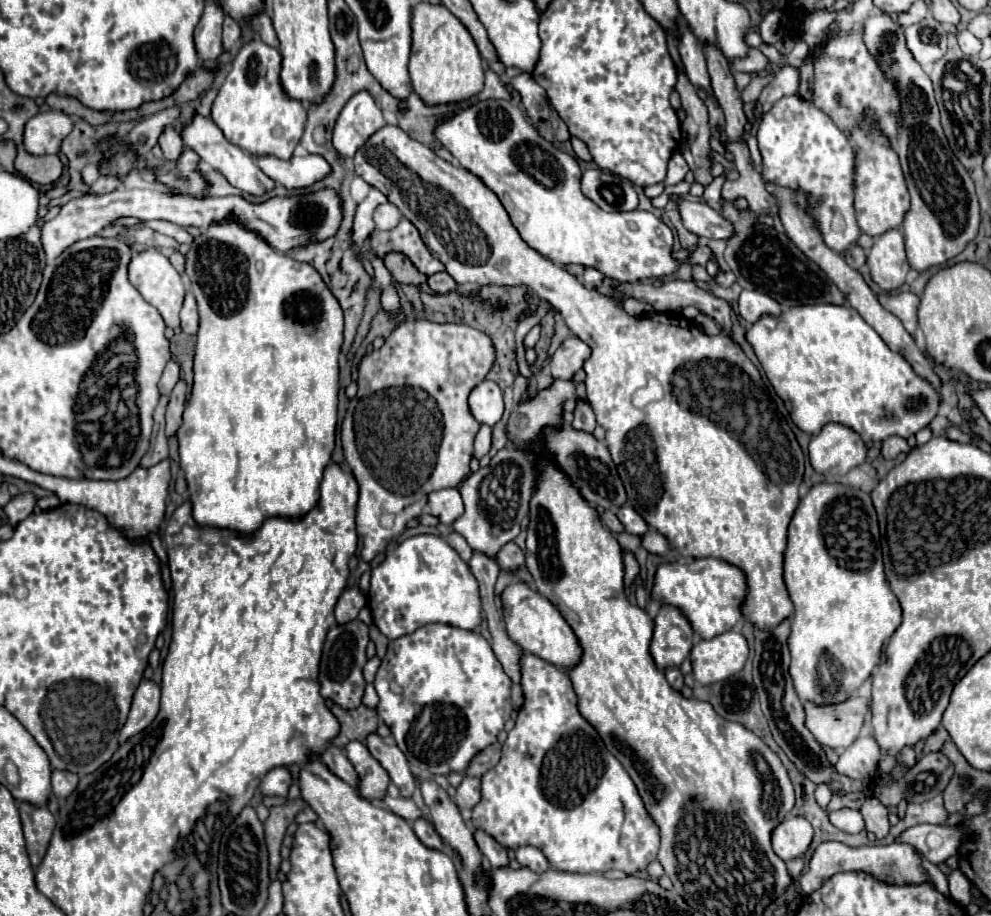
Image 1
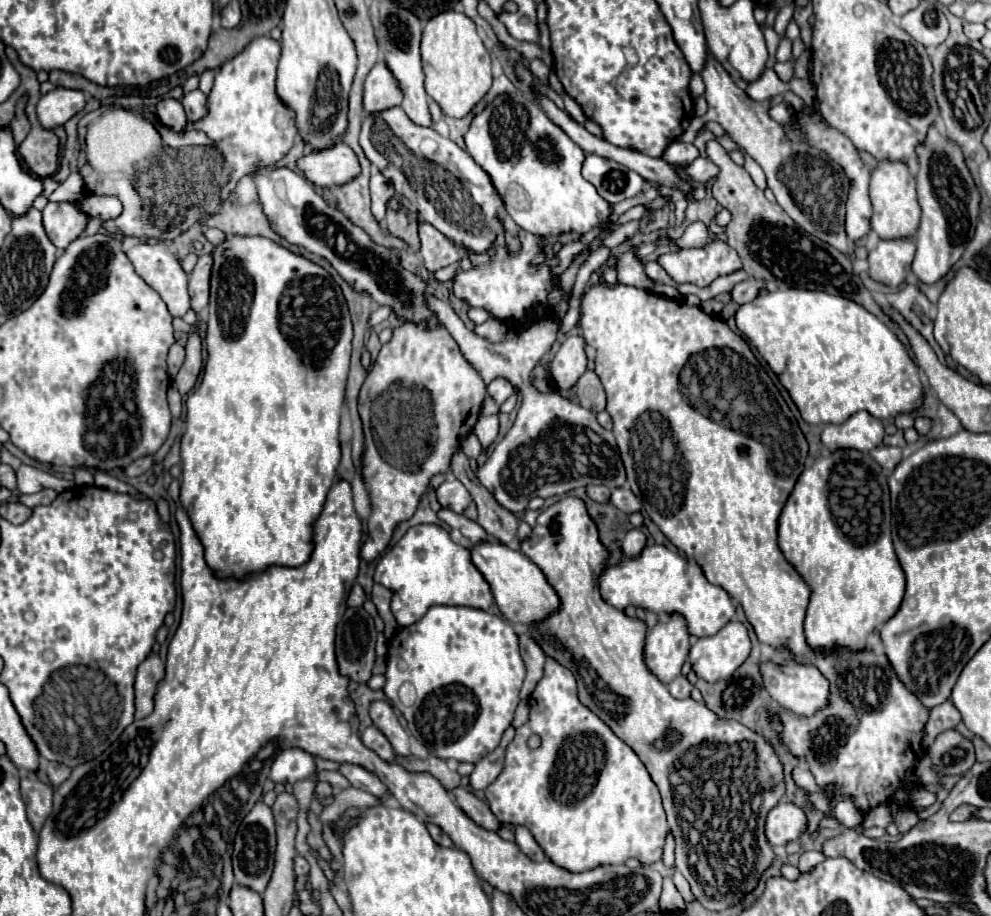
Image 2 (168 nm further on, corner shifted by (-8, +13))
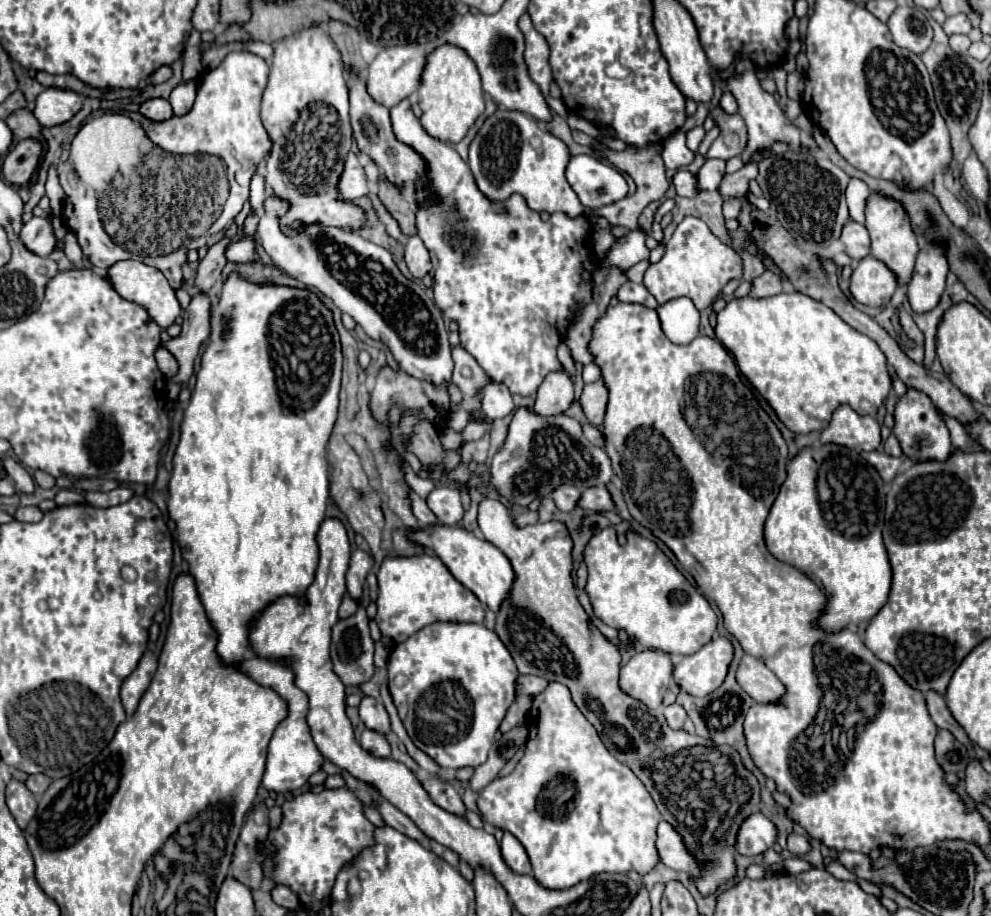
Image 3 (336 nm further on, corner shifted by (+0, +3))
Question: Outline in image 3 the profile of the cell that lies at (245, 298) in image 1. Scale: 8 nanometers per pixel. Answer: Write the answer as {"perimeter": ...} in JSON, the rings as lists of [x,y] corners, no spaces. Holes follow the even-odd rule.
{"perimeter":[[[232,274],[226,284],[222,286],[220,298],[212,304],[212,334],[208,338],[208,348],[202,354],[202,368],[198,372],[196,388],[192,392],[190,404],[184,410],[184,422],[180,426],[180,442],[174,454],[174,470],[168,484],[168,514],[176,522],[176,538],[182,550],[182,558],[188,562],[188,574],[196,582],[198,596],[206,610],[206,616],[212,628],[218,634],[216,654],[220,662],[226,666],[234,666],[242,674],[248,674],[256,684],[276,690],[280,698],[288,706],[286,718],[276,726],[274,736],[268,744],[268,758],[266,758],[266,772],[262,778],[262,786],[274,792],[294,792],[302,788],[308,778],[322,768],[322,754],[318,752],[310,726],[306,722],[308,714],[308,696],[294,684],[294,674],[284,658],[262,658],[252,650],[250,644],[250,626],[262,614],[264,608],[272,604],[272,598],[280,598],[284,594],[292,594],[294,598],[304,598],[304,590],[312,584],[316,574],[318,562],[318,546],[316,546],[316,532],[326,518],[326,502],[328,502],[328,462],[326,462],[326,444],[336,420],[338,412],[338,390],[340,390],[340,372],[342,372],[342,352],[340,352],[340,338],[332,320],[332,312],[320,302],[320,298],[308,290],[288,288],[288,286],[254,286],[248,284],[244,278]]]}

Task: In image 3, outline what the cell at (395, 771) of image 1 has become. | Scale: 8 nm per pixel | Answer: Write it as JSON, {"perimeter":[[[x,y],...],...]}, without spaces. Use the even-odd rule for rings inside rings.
{"perimeter":[[[364,696],[358,710],[366,728],[376,730],[380,734],[390,734],[390,718],[388,718],[388,712],[384,710],[384,704],[378,698]]]}

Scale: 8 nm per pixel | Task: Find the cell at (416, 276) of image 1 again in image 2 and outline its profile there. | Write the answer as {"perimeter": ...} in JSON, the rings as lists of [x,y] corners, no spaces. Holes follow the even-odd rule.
{"perimeter":[[[404,206],[400,212],[388,210],[386,218],[384,218],[384,226],[388,228],[388,232],[396,238],[402,238],[408,248],[412,248],[414,252],[420,250],[420,240],[418,240],[418,224],[416,224],[416,216],[410,214],[410,210]]]}

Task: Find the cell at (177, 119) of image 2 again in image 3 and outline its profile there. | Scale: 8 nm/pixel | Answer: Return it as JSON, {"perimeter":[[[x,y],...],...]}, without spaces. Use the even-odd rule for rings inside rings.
{"perimeter":[[[150,98],[146,100],[142,106],[140,106],[140,114],[150,118],[150,120],[156,120],[156,122],[162,122],[162,120],[168,120],[172,118],[172,106],[168,100],[164,98]]]}

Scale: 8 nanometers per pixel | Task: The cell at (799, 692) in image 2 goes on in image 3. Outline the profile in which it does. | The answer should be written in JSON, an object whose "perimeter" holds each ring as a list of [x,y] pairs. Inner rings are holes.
{"perimeter":[[[744,654],[736,670],[736,680],[754,702],[778,702],[784,696],[782,682],[754,656]]]}

